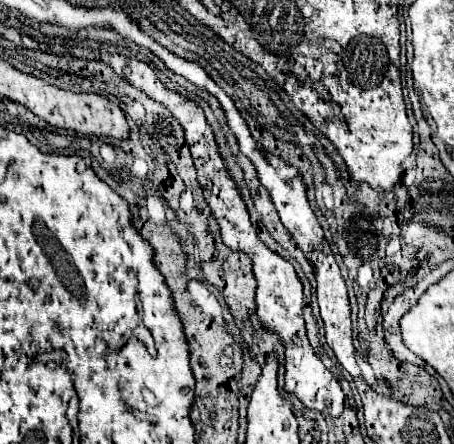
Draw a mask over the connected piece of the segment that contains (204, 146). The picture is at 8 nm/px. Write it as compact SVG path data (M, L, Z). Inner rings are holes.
M129 61L127 67L113 67L113 69L117 69L117 73L121 77L125 77L133 87L137 87L137 89L145 91L149 97L155 97L157 101L161 101L175 115L175 119L183 125L185 141L187 141L187 145L191 149L191 157L193 157L195 169L197 169L197 181L201 185L201 189L203 189L207 205L211 207L211 215L219 223L221 241L231 251L245 253L253 261L253 273L255 273L257 282L255 297L257 317L259 317L265 333L279 337L279 341L285 345L285 391L295 395L309 409L317 409L317 411L327 413L331 417L341 415L343 403L345 403L343 389L341 389L337 377L315 355L315 351L309 345L309 339L305 335L303 285L299 277L297 277L293 265L287 259L283 259L281 255L273 253L255 235L255 229L253 229L253 225L249 221L247 207L245 207L245 203L243 203L235 183L227 177L223 159L219 157L219 151L217 151L217 143L215 143L213 131L211 131L203 111L193 101L183 99L181 95L169 91L157 79L155 71L147 63L143 63L143 61ZM175 99L177 99L177 103L175 103Z

